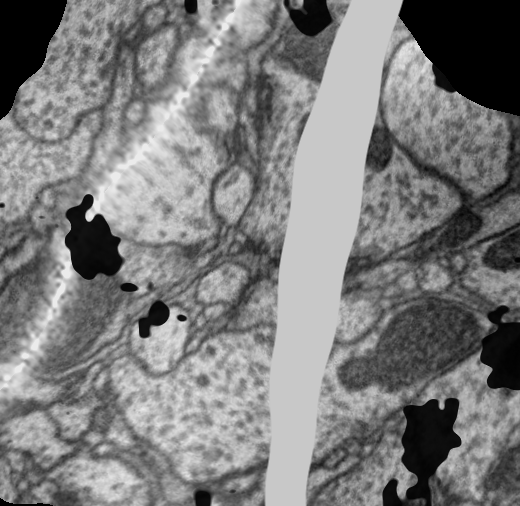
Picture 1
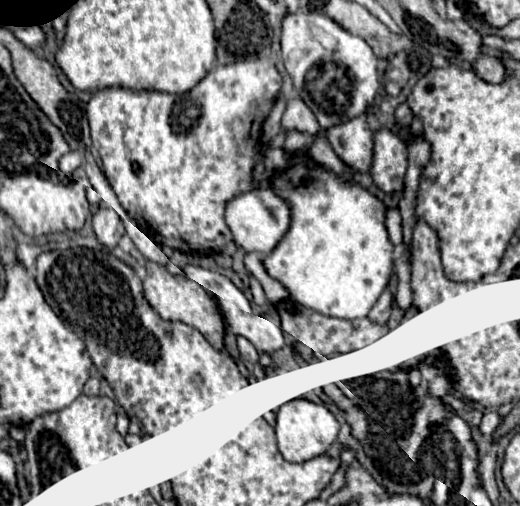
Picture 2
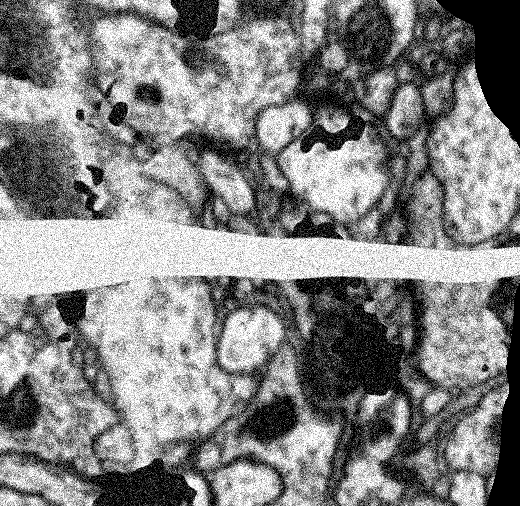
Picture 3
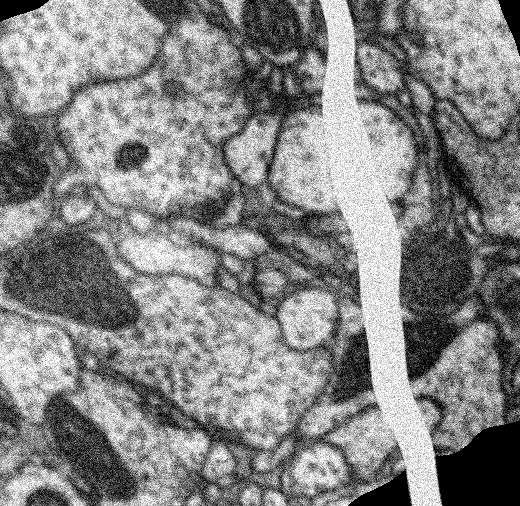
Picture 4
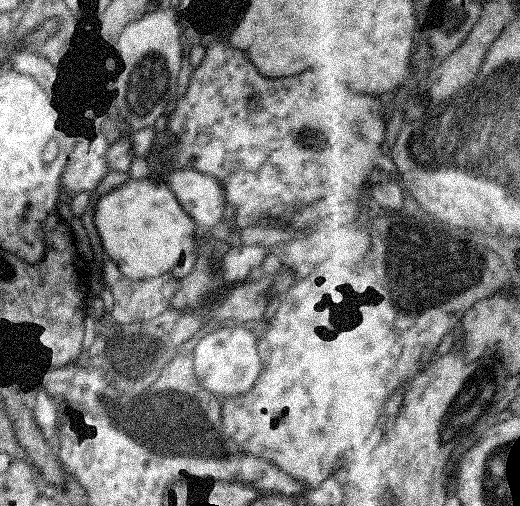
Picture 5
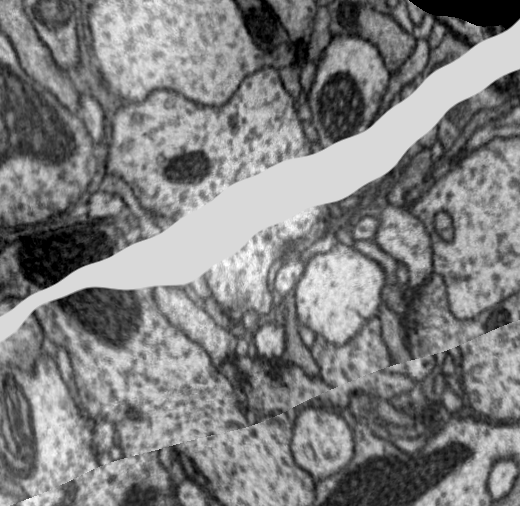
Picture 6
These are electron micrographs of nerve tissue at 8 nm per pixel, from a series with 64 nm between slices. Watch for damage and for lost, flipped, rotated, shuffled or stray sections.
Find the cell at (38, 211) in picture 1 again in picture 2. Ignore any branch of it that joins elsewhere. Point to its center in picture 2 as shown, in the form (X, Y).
(440, 388)

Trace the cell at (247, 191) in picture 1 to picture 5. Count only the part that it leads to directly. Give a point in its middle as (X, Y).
(199, 194)

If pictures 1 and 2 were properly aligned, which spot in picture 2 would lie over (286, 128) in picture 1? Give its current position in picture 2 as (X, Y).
(214, 133)

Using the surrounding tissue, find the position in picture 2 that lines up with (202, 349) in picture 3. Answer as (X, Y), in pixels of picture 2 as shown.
(264, 450)

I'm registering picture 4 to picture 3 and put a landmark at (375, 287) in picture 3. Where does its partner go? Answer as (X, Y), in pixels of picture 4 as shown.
(428, 200)

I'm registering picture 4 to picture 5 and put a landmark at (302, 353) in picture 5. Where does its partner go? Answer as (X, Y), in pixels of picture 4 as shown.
(245, 347)

